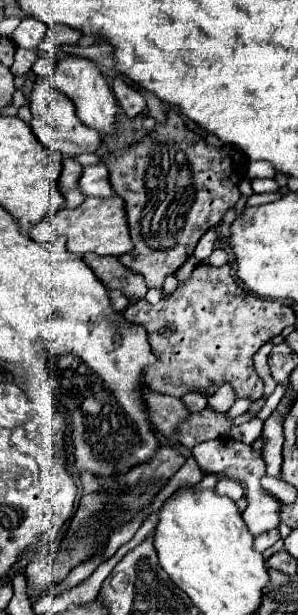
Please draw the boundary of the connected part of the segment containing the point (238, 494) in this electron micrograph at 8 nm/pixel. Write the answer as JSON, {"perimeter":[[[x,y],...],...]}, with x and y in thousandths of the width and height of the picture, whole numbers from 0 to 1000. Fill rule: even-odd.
{"perimeter":[[[762,776],[735,779],[715,798],[721,798],[728,805],[755,805],[755,808],[768,808],[768,811],[782,811],[782,815],[795,815],[795,811],[815,808],[815,792],[809,792],[795,782],[762,779]]]}

